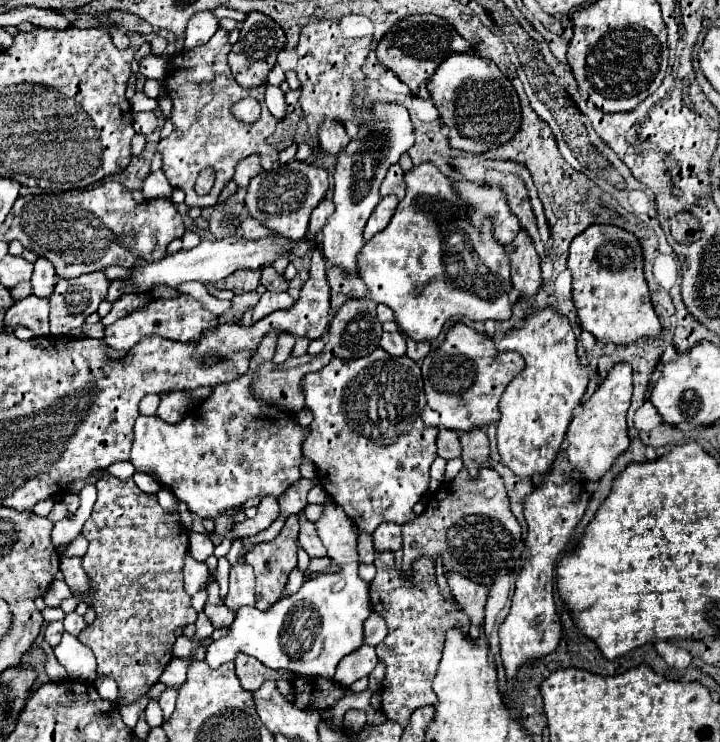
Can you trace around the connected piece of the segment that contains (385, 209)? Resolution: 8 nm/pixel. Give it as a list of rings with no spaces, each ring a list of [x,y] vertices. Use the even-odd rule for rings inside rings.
[[[385,196],[379,204],[377,204],[377,208],[373,210],[373,214],[371,214],[371,218],[367,220],[367,226],[365,226],[365,240],[371,240],[377,232],[381,232],[387,224],[389,224],[389,220],[393,218],[393,214],[395,214],[395,208],[397,208],[397,196]]]

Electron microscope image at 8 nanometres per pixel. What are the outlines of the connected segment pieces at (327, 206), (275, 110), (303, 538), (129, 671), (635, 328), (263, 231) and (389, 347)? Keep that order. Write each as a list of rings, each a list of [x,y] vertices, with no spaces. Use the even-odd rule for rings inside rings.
[[[325,198],[325,200],[321,200],[319,202],[319,206],[313,210],[313,214],[311,214],[311,222],[309,222],[309,232],[315,236],[323,226],[325,226],[325,222],[327,222],[327,218],[333,214],[333,202],[329,200],[329,198]]]
[[[269,84],[267,94],[265,94],[265,104],[267,104],[267,108],[275,120],[287,118],[287,104],[285,104],[285,94],[281,92],[281,88]]]
[[[301,520],[301,528],[299,528],[299,542],[301,546],[305,548],[305,552],[311,556],[311,558],[323,558],[327,556],[327,550],[325,546],[321,544],[317,532],[315,532],[315,524],[309,522],[309,520]]]
[[[105,474],[95,486],[97,502],[81,534],[89,540],[89,550],[83,556],[83,568],[95,592],[93,600],[87,596],[85,602],[93,604],[97,618],[77,638],[93,650],[97,658],[97,672],[113,676],[121,696],[129,702],[135,702],[159,680],[165,666],[171,662],[175,628],[193,624],[197,620],[191,598],[183,590],[183,562],[189,548],[189,532],[179,518],[175,518],[175,514],[159,506],[157,496],[141,492],[133,478],[119,480],[111,474]]]
[[[599,224],[589,226],[585,232],[581,232],[575,238],[575,242],[571,242],[567,268],[573,274],[573,302],[579,314],[579,324],[583,330],[591,332],[599,342],[631,344],[639,338],[649,338],[659,334],[661,324],[651,306],[649,288],[643,278],[643,250],[631,232],[625,232],[617,226],[599,226]]]
[[[245,218],[241,222],[241,234],[247,240],[259,240],[259,238],[273,236],[273,232],[267,230],[267,228],[263,228],[263,226],[259,226],[259,222],[255,222],[255,218]]]
[[[385,332],[385,334],[381,336],[379,346],[381,346],[385,352],[389,352],[391,356],[403,356],[403,354],[405,354],[405,338],[403,338],[401,332],[395,332],[395,334]]]

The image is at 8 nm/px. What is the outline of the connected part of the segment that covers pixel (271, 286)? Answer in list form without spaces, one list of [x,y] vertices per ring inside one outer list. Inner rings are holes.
[[[267,266],[263,272],[261,272],[261,284],[267,288],[267,290],[273,290],[273,292],[285,292],[287,290],[287,280],[277,274],[271,266]]]

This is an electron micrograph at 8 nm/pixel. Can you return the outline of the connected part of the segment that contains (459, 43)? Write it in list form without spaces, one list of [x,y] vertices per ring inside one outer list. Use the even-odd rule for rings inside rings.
[[[423,14],[423,16],[411,16],[403,18],[399,24],[395,24],[377,44],[377,60],[387,68],[397,74],[397,78],[409,86],[409,90],[427,100],[427,82],[433,76],[433,72],[439,66],[439,60],[445,60],[453,52],[471,52],[471,44],[459,36],[459,32],[443,18],[433,16],[433,14]]]

